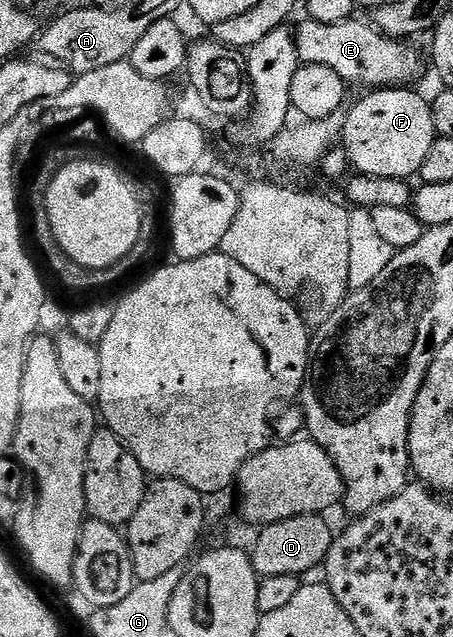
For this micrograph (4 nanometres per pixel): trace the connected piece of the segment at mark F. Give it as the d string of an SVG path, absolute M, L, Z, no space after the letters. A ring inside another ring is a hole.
M415 89L368 90L367 96L357 100L351 112L346 112L341 145L349 153L351 166L358 174L410 180L418 176L421 165L425 165L425 156L433 149L437 137L433 113L430 102L411 90Z

